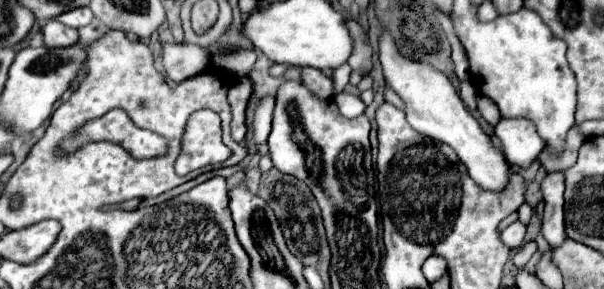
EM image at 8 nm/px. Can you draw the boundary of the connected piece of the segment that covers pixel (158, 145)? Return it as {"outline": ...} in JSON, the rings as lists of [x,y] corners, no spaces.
{"outline":[[[115,108],[104,118],[98,118],[82,126],[76,134],[58,146],[57,152],[70,154],[82,144],[102,140],[118,142],[134,158],[140,158],[140,160],[164,156],[167,151],[167,142],[163,137],[136,127],[122,109]]]}

